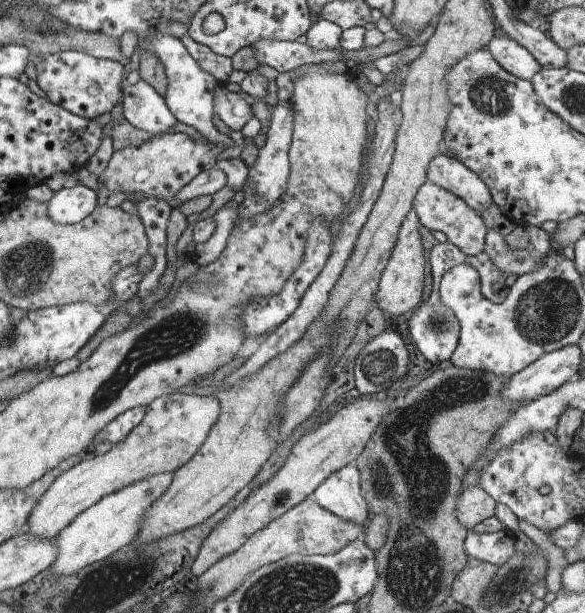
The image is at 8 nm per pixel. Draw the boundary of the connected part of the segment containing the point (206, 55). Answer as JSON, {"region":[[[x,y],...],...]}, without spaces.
{"region":[[[188,33],[183,35],[180,40],[189,52],[189,55],[195,59],[203,71],[212,75],[217,83],[228,83],[229,74],[234,69],[230,57],[219,55],[212,49],[209,49],[207,45],[193,41]]]}

